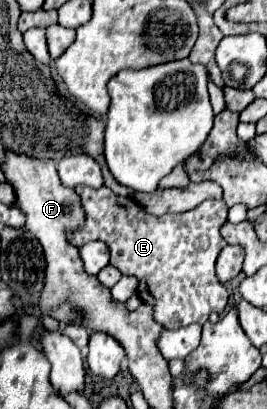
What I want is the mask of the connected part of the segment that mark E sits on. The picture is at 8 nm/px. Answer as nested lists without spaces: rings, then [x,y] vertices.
[[[78,186],[76,190],[82,200],[82,208],[86,212],[86,226],[70,234],[70,242],[74,246],[84,246],[92,240],[102,240],[110,248],[110,264],[116,266],[122,274],[132,274],[140,280],[138,296],[154,306],[154,318],[168,330],[178,330],[186,324],[204,324],[208,322],[210,312],[224,312],[228,304],[228,290],[218,282],[214,272],[214,262],[226,246],[226,240],[220,234],[220,228],[226,222],[228,206],[222,200],[204,200],[196,208],[180,214],[164,214],[162,218],[148,214],[134,198],[116,196],[106,186],[98,190],[90,190],[86,186]]]

